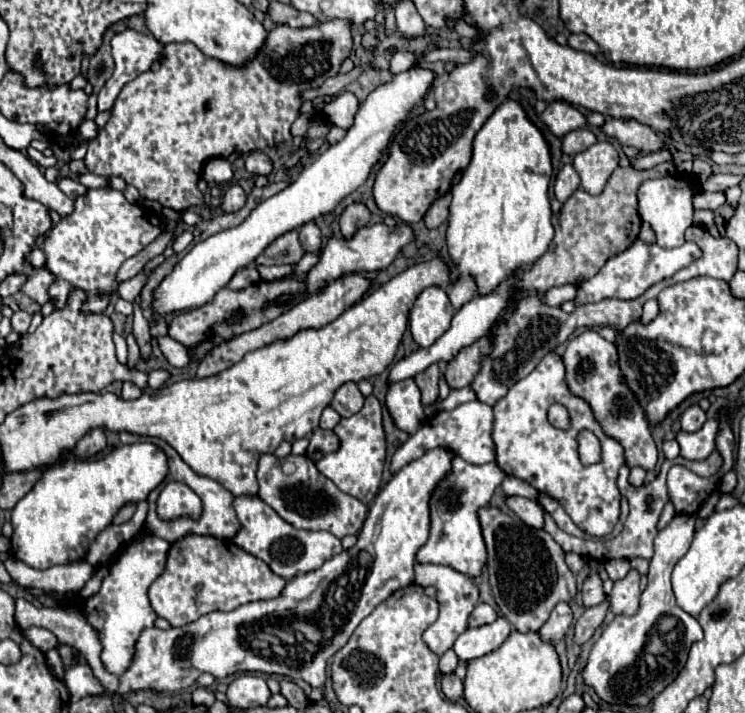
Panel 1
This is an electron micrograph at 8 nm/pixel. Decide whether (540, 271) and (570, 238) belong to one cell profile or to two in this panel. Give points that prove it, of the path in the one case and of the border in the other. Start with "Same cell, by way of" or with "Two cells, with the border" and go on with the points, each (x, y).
Same cell, by way of (562, 260)

